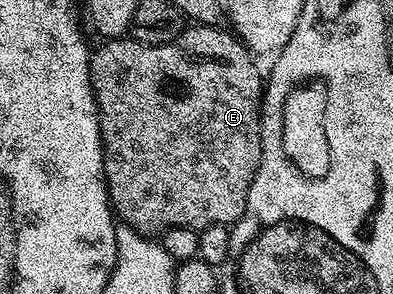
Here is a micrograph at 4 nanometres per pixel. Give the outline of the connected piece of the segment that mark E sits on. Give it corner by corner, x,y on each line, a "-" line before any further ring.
190,24
188,27
182,28
181,34
173,41
164,41
161,45
144,45
138,41
130,39
128,36
114,37
105,39
100,42
101,46
92,50
89,58
89,78
91,79
91,87
93,89
93,98
97,101
97,112
99,114
97,122
101,128
101,153
105,157
105,187
109,190
109,203
113,207
113,212
124,224
130,225
136,229
138,233
146,235
160,235
166,229
171,227
187,227
188,229
202,230
208,225
228,225
230,227
236,225
238,219
243,215
245,204
247,203
247,195
251,183
255,179
257,169
261,166
261,94
263,92
263,73
257,70
254,54
246,49
244,44
232,32
224,33
221,27
217,25
199,25

